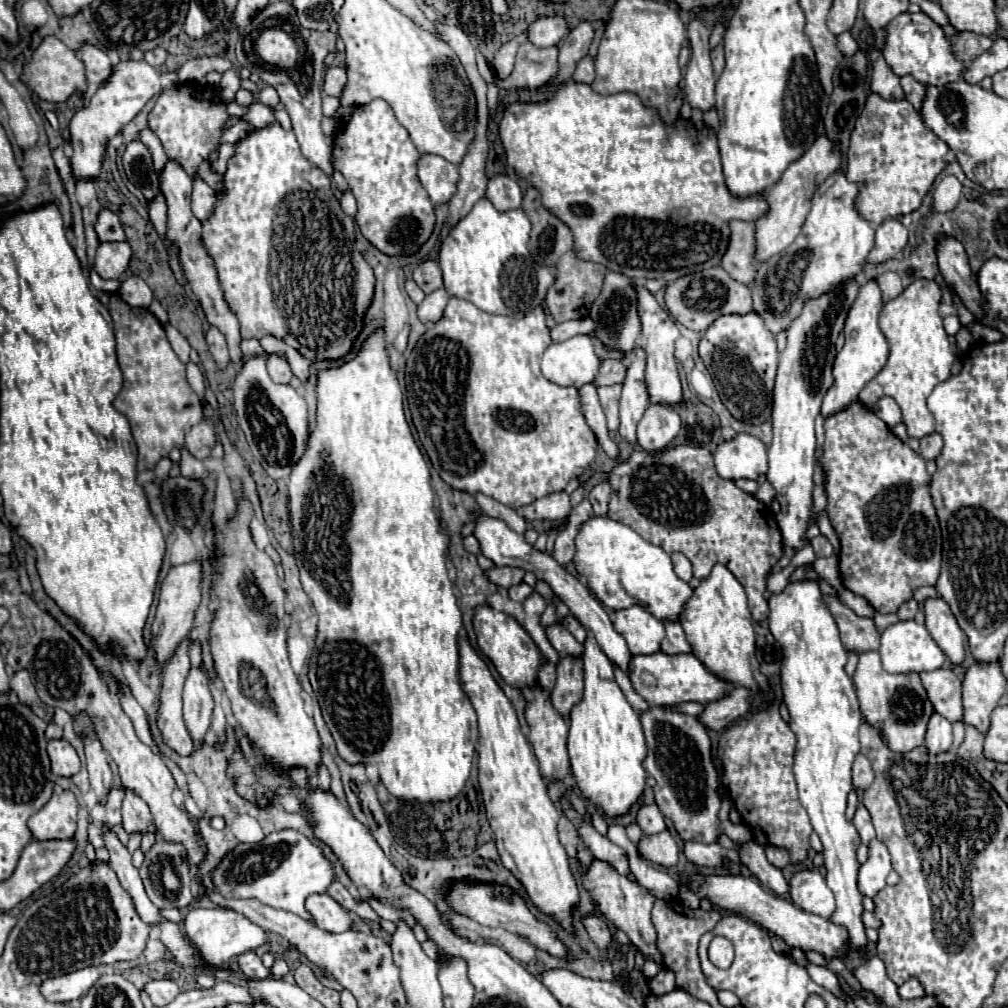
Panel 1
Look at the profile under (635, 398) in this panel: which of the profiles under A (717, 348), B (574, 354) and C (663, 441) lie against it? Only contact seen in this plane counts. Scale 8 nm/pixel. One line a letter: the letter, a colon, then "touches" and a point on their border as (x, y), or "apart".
A: apart
B: apart
C: touches (638, 422)

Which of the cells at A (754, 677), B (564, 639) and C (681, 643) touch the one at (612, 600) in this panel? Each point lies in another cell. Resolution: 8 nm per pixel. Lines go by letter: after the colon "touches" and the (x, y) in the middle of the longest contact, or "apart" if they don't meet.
A: touches (685, 603)
B: apart
C: touches (670, 619)

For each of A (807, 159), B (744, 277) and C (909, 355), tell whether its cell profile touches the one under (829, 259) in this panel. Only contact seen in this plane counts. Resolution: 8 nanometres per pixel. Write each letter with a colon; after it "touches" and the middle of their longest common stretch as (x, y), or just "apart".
A: touches (804, 220)
B: touches (755, 275)
C: apart

